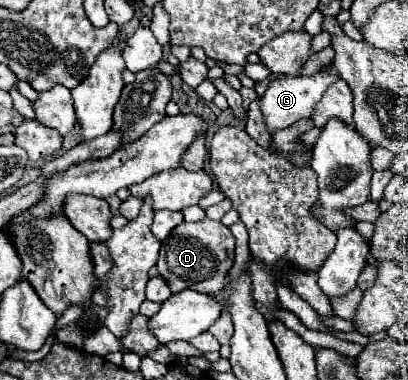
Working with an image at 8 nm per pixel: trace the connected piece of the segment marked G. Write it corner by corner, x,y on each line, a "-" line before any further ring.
323,72
323,74
313,74
313,76
285,76
285,78
275,78
269,88
265,90
265,94
259,100
259,108
263,114
263,122
269,134
275,134
283,128
289,128
291,124
295,124
301,118
309,118
313,112
313,104
319,102
321,94
327,90
329,82
333,82
337,74

